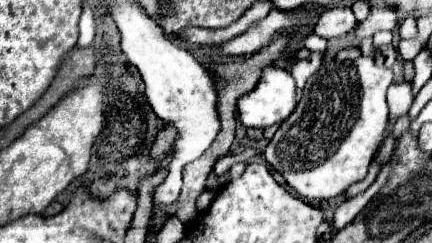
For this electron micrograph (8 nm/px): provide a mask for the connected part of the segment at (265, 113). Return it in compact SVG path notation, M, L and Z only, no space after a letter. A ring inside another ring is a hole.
M268 65L262 71L260 81L252 93L246 93L238 101L240 121L246 127L266 129L278 121L288 119L296 107L296 85L286 69Z

